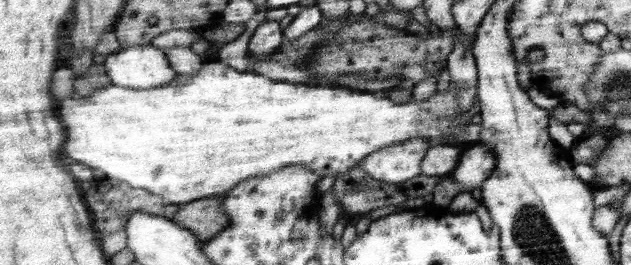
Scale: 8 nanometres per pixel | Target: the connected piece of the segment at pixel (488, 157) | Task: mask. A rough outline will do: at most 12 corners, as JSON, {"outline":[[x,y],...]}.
{"outline":[[490,147],[463,148],[462,160],[450,174],[472,193],[494,173]]}

